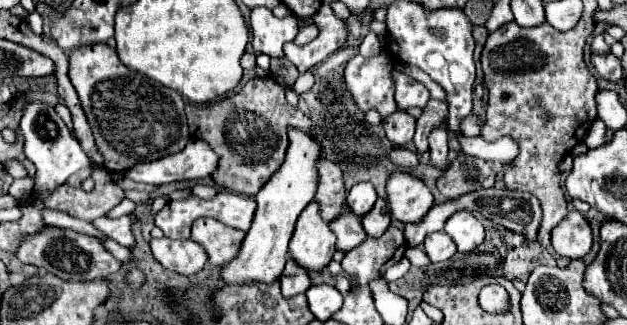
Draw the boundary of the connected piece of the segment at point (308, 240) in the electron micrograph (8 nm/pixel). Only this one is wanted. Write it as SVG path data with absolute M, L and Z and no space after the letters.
M312 200L296 222L294 236L290 240L292 258L308 272L322 270L336 252L336 236L330 226L322 220L318 202Z

